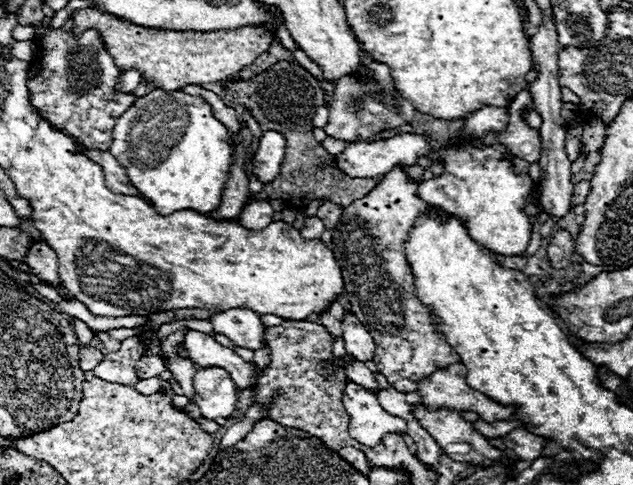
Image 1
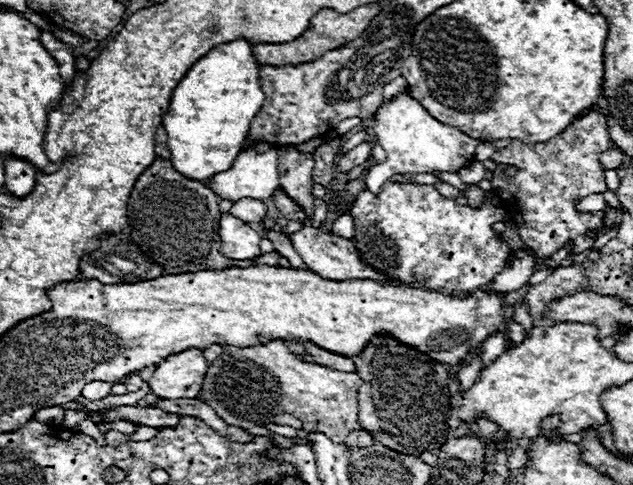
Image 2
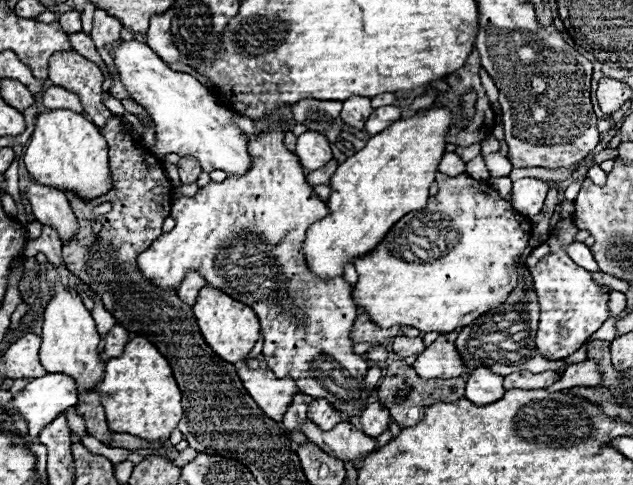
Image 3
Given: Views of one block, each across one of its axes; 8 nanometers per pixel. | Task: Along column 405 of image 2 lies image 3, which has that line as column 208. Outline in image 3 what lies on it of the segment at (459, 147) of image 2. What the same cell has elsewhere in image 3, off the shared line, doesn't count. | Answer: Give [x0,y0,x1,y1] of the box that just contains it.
[104,40,250,174]

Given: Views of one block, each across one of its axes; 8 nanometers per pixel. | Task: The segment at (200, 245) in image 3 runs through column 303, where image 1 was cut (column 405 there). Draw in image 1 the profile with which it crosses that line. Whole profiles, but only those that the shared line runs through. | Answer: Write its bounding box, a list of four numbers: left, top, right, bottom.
[328,166,460,394]

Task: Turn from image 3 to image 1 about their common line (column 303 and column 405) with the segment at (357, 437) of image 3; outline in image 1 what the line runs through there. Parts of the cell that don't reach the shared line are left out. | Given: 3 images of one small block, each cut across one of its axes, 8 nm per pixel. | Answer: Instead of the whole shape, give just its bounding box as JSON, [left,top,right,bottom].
[342,382,406,446]

